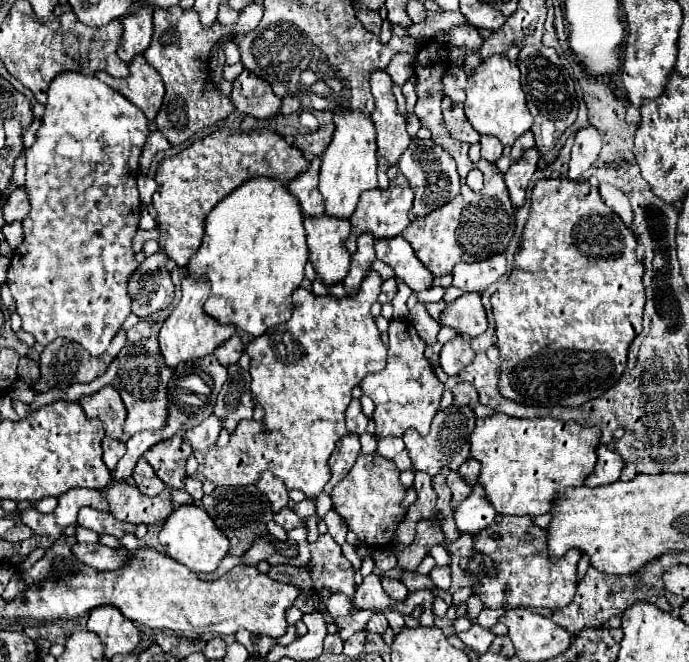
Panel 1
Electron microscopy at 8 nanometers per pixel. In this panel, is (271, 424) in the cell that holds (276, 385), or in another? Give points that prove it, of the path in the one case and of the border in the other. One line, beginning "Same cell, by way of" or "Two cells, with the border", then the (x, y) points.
Same cell, by way of (265, 395)

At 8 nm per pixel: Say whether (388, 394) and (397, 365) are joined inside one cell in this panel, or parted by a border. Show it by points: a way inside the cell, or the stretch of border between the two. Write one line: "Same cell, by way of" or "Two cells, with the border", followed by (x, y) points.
Same cell, by way of (395, 380)

